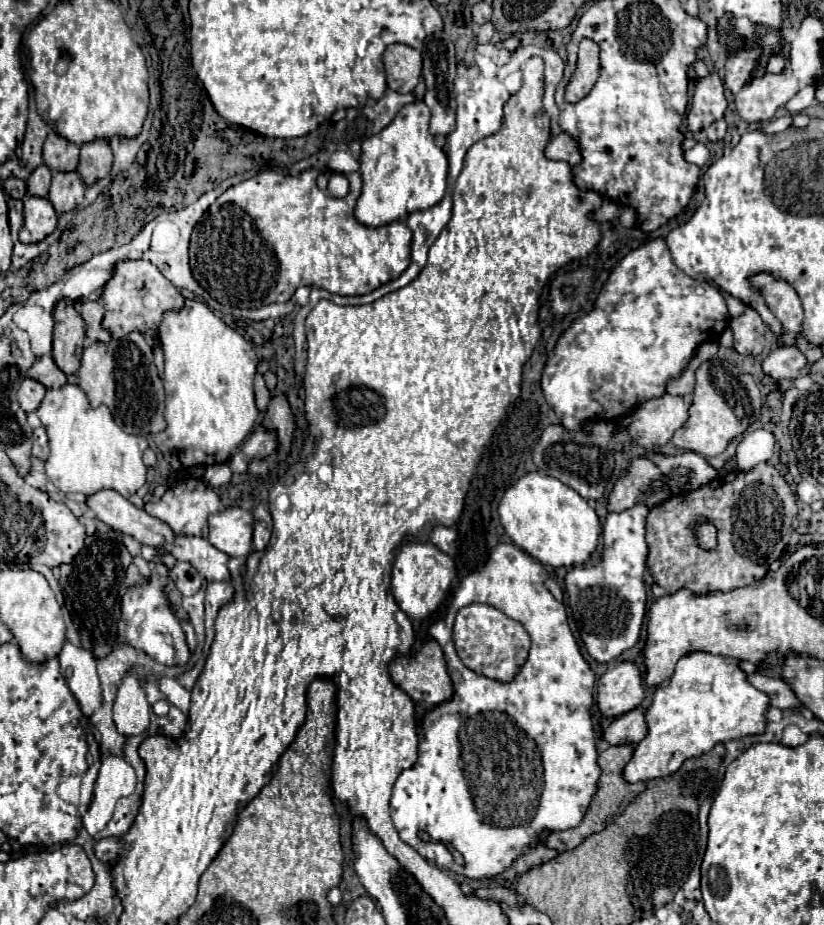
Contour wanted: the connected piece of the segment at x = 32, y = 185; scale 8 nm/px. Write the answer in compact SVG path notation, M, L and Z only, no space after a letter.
M41 165L27 179L27 193L35 197L45 197L49 191L49 185L51 185L51 171L47 165Z

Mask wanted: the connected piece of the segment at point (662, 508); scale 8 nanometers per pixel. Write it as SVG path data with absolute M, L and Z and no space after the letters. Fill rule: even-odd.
M759 463L751 471L719 475L711 483L673 495L649 511L647 569L655 583L667 593L691 589L703 595L753 585L769 571L769 543L773 539L789 539L791 535L791 525L783 525L783 515L787 515L787 523L793 523L793 529L797 529L795 495L773 465ZM705 519L717 527L715 551L707 551L695 543L695 525Z

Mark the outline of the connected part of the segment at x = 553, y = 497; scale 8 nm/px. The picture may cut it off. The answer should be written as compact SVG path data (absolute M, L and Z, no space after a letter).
M533 471L511 485L499 503L505 533L533 559L551 567L585 563L599 545L601 523L587 501L559 479Z

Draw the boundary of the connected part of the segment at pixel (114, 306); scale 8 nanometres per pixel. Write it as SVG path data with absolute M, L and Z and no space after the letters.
M135 259L135 261L121 261L115 265L111 279L103 287L103 327L111 333L113 339L121 339L131 331L145 333L149 329L157 329L165 311L179 311L183 307L181 291L163 277L163 273L149 261Z

